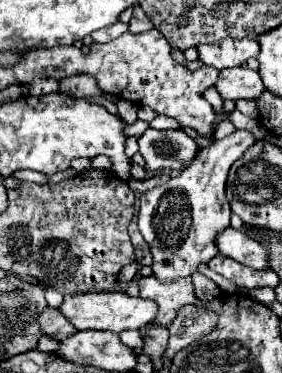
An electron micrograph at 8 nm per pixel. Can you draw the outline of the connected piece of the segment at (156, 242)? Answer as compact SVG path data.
M237 130L237 132L233 132L227 138L213 140L209 146L199 148L199 152L195 154L195 160L191 160L191 164L187 168L183 168L177 178L173 178L173 180L169 180L169 184L153 188L153 190L149 190L149 192L145 192L141 196L141 200L139 200L139 214L137 214L137 218L139 218L139 232L143 234L147 244L151 246L153 272L155 272L157 278L161 278L161 280L175 280L175 278L191 276L201 262L209 262L213 256L219 254L213 240L215 240L217 232L221 232L223 228L229 226L229 218L231 218L229 202L225 198L227 172L229 172L231 164L235 162L235 158L243 156L243 152L253 142L255 142L253 134L249 134L245 130Z

